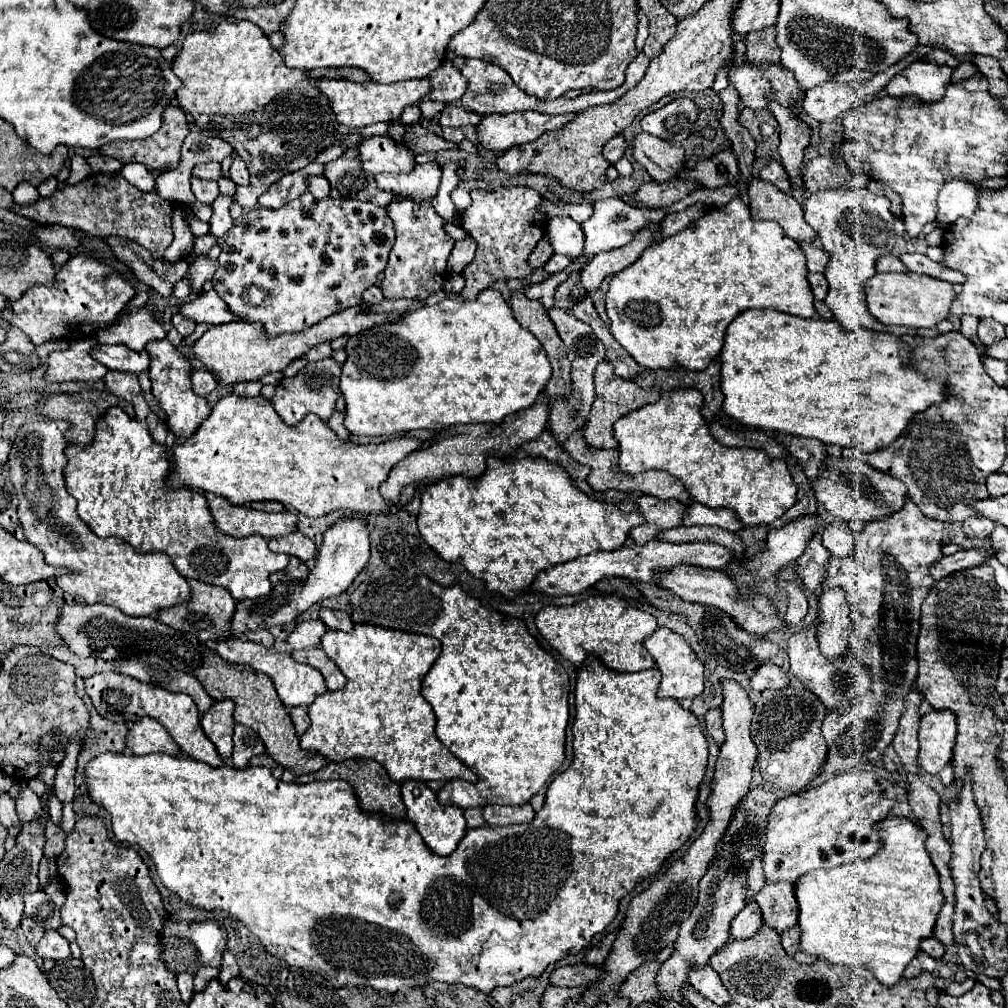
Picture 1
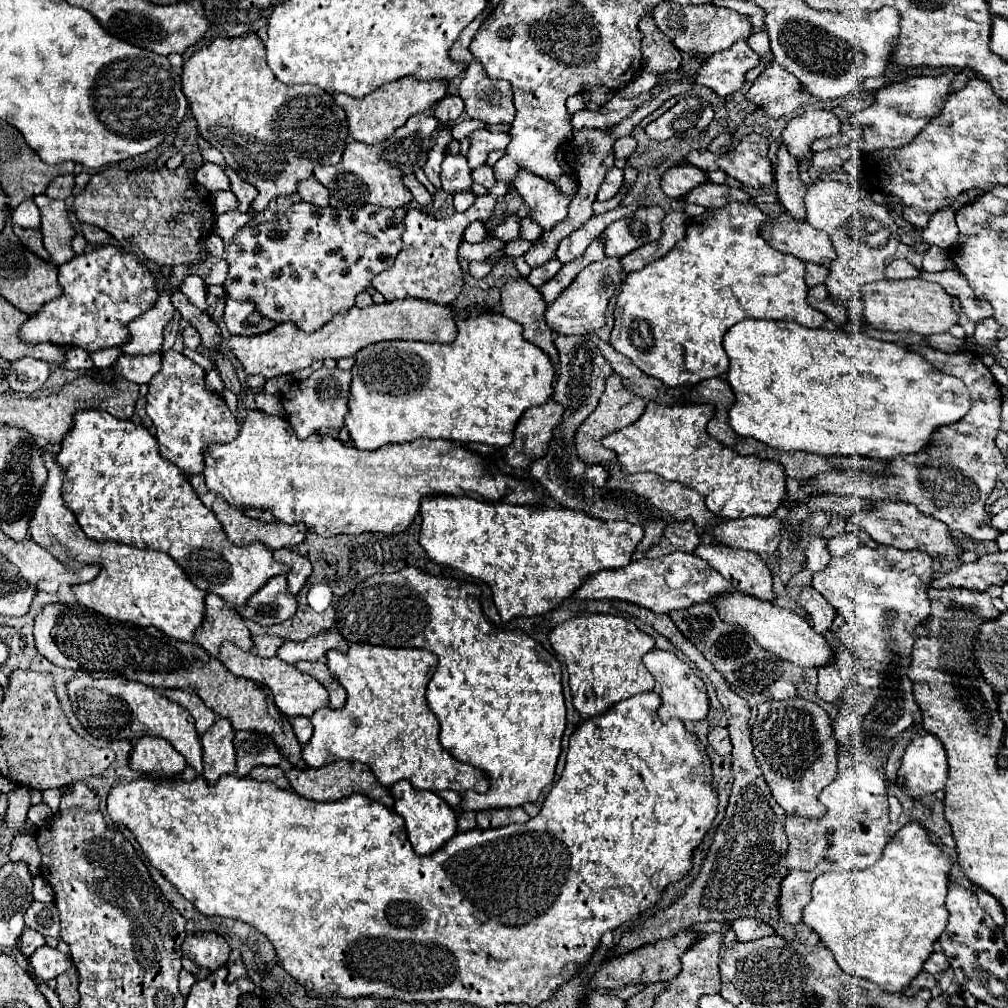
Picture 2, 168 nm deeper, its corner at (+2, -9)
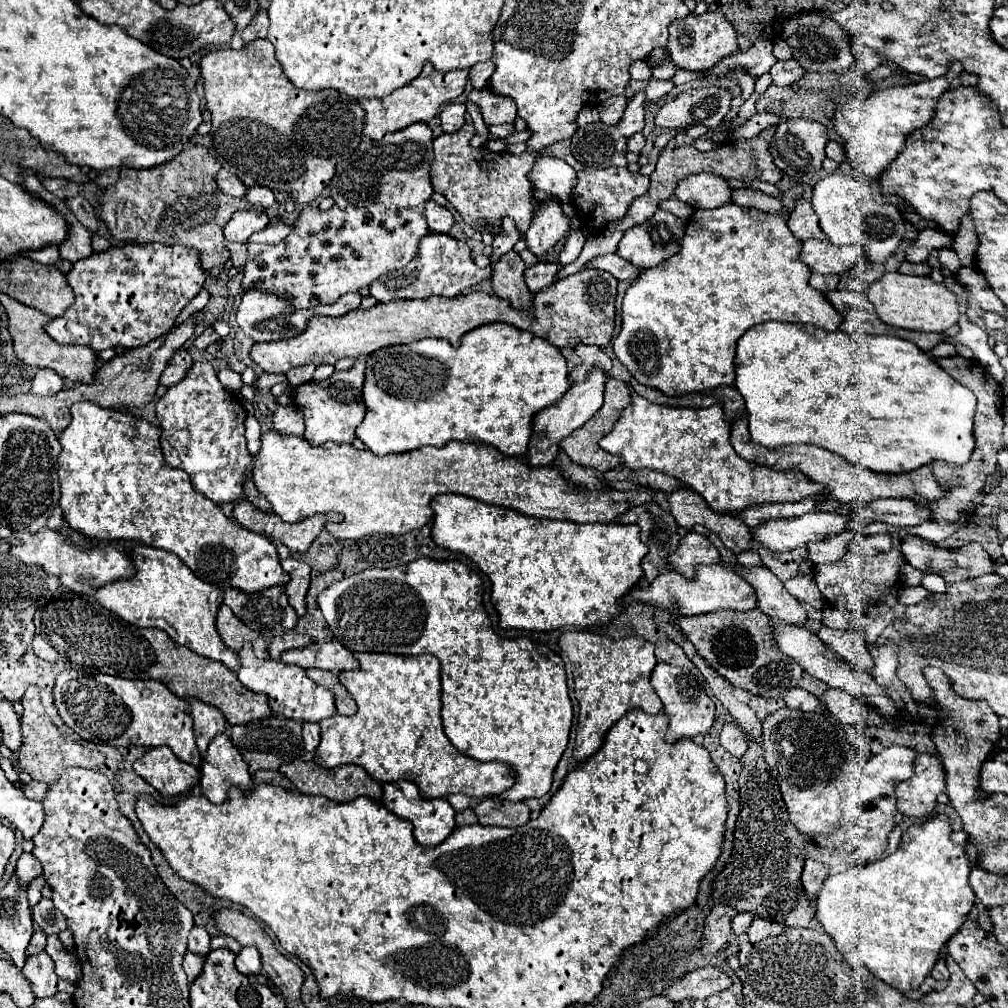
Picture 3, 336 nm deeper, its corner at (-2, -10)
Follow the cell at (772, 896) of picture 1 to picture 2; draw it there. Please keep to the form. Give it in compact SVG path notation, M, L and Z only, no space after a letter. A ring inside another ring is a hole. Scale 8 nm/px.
M805 870L789 872L789 876L781 882L781 898L779 898L779 914L783 922L799 924L803 908L811 900L811 884L817 876L807 874Z

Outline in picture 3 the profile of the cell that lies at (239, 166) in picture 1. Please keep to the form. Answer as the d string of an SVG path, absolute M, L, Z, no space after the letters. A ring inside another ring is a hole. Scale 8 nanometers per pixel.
M255 185L255 187L249 187L249 189L247 189L247 193L245 193L243 199L245 199L249 205L269 207L269 205L273 205L275 195L273 195L267 187L259 187L259 185Z

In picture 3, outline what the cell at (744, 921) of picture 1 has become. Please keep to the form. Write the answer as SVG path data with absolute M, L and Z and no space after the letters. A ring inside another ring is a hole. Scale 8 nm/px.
M755 917L753 923L751 923L751 927L749 927L749 931L747 931L747 935L749 935L751 943L759 943L759 941L763 941L763 939L767 939L767 937L781 935L783 931L785 931L783 925L773 923L773 921L767 921L767 919Z

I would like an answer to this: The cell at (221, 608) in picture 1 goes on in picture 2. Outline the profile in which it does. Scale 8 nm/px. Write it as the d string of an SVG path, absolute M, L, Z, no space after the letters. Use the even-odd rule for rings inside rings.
M207 594L205 604L205 620L195 634L195 642L199 646L203 646L211 656L219 654L219 648L225 640L231 640L241 650L253 648L251 634L233 606L215 594Z

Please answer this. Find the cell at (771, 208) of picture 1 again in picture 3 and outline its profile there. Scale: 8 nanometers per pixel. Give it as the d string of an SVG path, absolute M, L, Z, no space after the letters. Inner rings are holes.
M805 239L801 249L801 261L817 273L845 273L863 263L863 249L855 245L833 245L827 239Z

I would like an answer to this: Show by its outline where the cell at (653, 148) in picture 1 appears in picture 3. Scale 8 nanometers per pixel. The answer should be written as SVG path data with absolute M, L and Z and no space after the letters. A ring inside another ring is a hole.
M693 173L677 183L675 197L697 209L713 209L731 201L731 187L723 177Z

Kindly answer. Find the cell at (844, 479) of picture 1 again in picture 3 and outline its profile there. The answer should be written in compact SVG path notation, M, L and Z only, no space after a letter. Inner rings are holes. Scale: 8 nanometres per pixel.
M907 535L901 541L901 551L903 551L907 563L911 563L915 569L921 569L923 573L935 573L935 575L943 577L947 583L965 581L971 577L981 577L985 573L993 573L993 561L979 543L967 543L959 549L941 549L935 543L927 541L919 535Z

